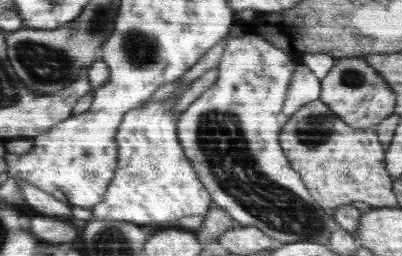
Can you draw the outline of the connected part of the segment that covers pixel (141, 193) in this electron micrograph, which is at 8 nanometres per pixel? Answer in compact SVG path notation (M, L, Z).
M234 22L229 35L178 79L176 92L172 92L172 96L158 102L148 100L148 103L142 103L122 117L117 134L119 164L116 176L109 185L105 200L91 208L94 220L98 222L119 220L163 228L176 225L184 216L206 216L214 202L198 178L198 173L194 172L193 163L184 155L184 149L176 133L176 122L180 114L173 112L172 106L190 88L194 80L198 80L207 70L218 67L226 41L232 35L242 34L245 34L244 26L241 22Z

